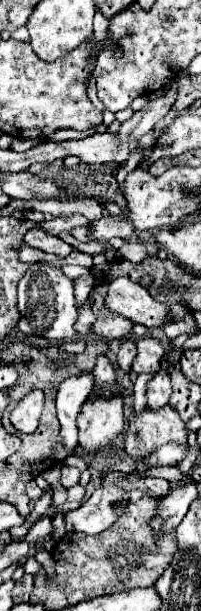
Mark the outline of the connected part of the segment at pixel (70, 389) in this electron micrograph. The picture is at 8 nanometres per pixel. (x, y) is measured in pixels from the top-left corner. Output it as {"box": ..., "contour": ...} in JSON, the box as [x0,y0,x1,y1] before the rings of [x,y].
{"box":[56,374,92,450],"contour":[[[80,374],[64,380],[58,388],[56,396],[56,412],[60,420],[60,440],[64,442],[66,450],[74,450],[78,446],[76,438],[76,414],[80,412],[80,406],[86,402],[90,390],[92,390],[92,374]]]}

